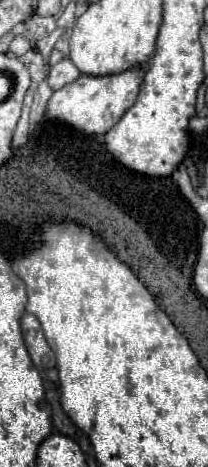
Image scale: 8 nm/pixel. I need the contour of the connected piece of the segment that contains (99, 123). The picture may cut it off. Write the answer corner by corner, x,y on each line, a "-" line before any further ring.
135,65
115,75
81,75
71,85
57,89
47,105
47,119
55,119
75,127
81,133
107,133
131,105
135,105
139,95
139,85
143,83
143,65

